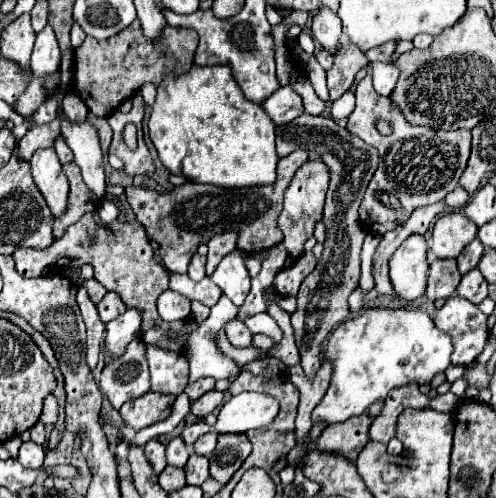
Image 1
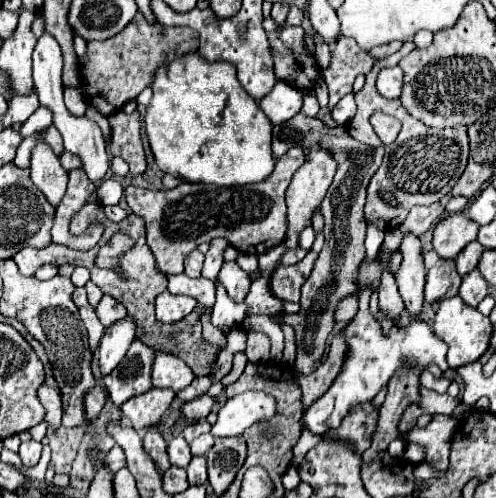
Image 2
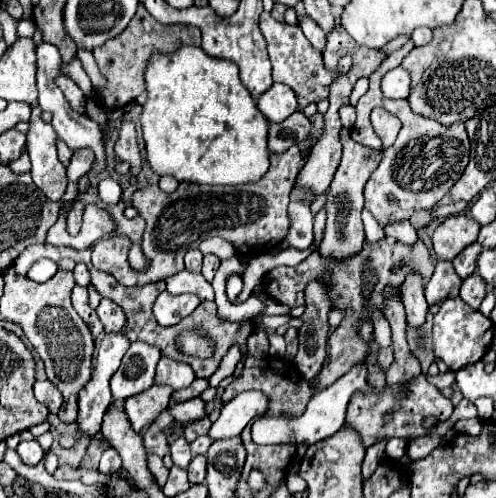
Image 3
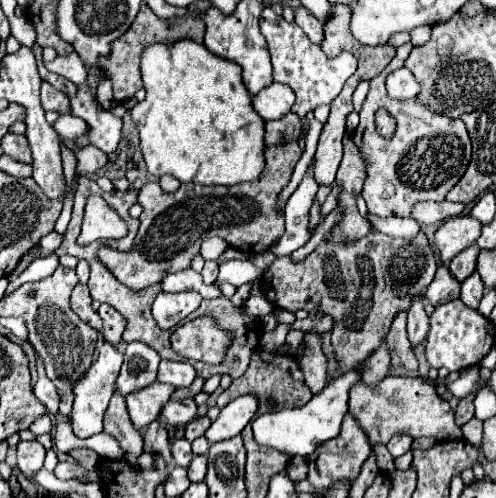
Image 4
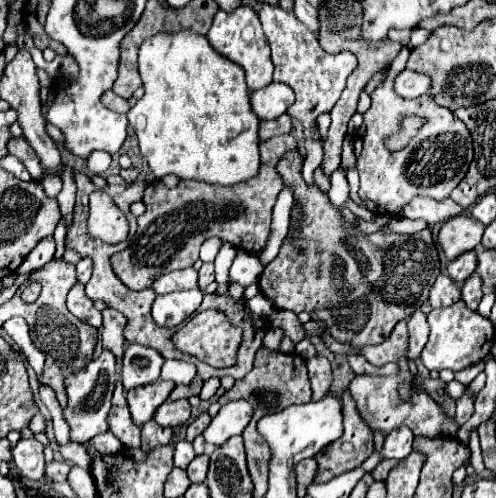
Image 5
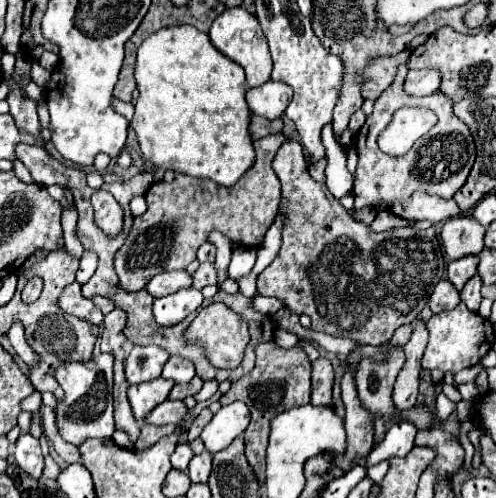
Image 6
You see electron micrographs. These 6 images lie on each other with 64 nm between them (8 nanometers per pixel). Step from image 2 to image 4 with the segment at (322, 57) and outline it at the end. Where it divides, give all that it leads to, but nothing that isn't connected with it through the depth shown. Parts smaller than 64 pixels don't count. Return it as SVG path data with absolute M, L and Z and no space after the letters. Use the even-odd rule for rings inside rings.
M300 6L300 8L294 12L294 16L296 16L296 24L304 30L304 34L306 34L314 44L320 44L320 42L324 40L324 26L322 26L304 6Z

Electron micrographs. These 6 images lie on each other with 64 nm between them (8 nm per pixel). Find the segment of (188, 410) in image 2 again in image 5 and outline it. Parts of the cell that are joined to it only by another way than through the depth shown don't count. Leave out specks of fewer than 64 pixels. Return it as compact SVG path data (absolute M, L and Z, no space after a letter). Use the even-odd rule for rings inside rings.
M184 398L184 400L166 400L158 410L156 410L156 416L154 420L160 424L160 426L182 426L188 422L192 414L192 406L190 402Z

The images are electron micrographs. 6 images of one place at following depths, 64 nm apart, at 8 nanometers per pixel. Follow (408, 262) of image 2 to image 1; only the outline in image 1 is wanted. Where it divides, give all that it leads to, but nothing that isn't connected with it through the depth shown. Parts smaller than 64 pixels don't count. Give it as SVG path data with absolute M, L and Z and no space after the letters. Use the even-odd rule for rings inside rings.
M410 234L390 256L390 282L398 296L412 302L426 294L428 286L428 244L422 234Z

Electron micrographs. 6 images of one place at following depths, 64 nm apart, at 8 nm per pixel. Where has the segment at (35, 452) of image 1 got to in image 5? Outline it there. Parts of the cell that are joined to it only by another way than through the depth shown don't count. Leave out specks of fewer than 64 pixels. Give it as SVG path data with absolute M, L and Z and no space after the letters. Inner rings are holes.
M20 438L12 448L12 458L26 478L40 480L44 476L44 446L36 438Z

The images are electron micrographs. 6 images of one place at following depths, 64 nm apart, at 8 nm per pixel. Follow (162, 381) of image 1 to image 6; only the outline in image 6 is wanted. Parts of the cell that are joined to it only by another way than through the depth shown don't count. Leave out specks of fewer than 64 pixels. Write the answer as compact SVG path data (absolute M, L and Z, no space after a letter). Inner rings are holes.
M170 356L168 362L164 364L164 372L162 372L162 378L168 378L168 380L174 380L176 384L186 384L194 378L194 364L190 360L184 360L184 358L178 358L178 356Z

